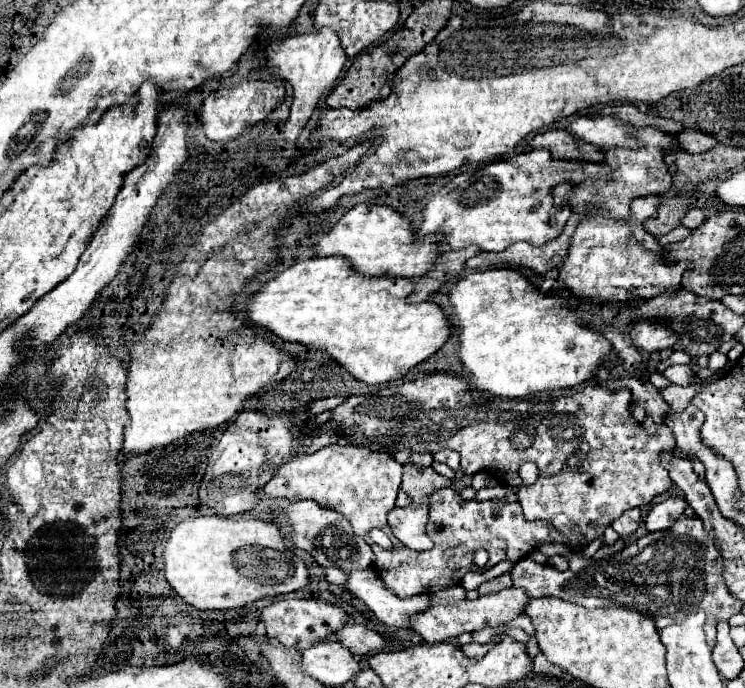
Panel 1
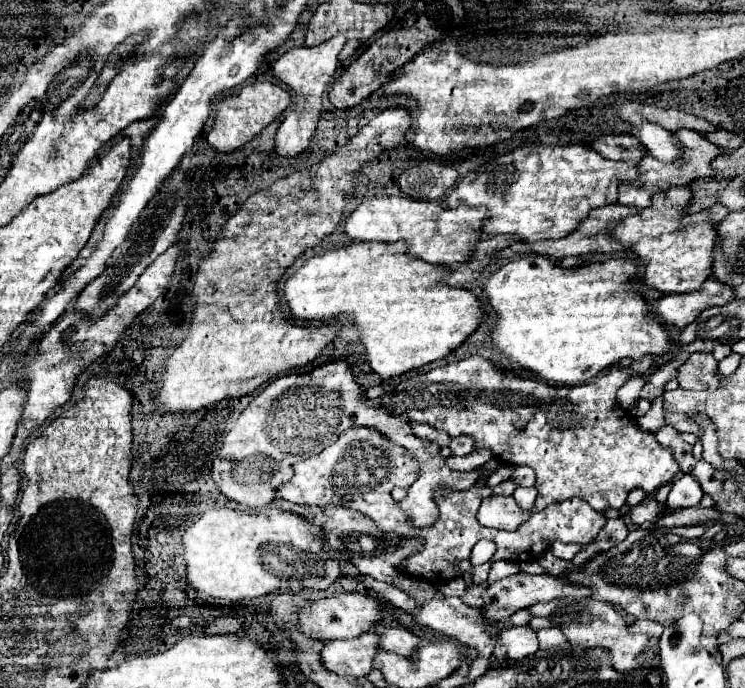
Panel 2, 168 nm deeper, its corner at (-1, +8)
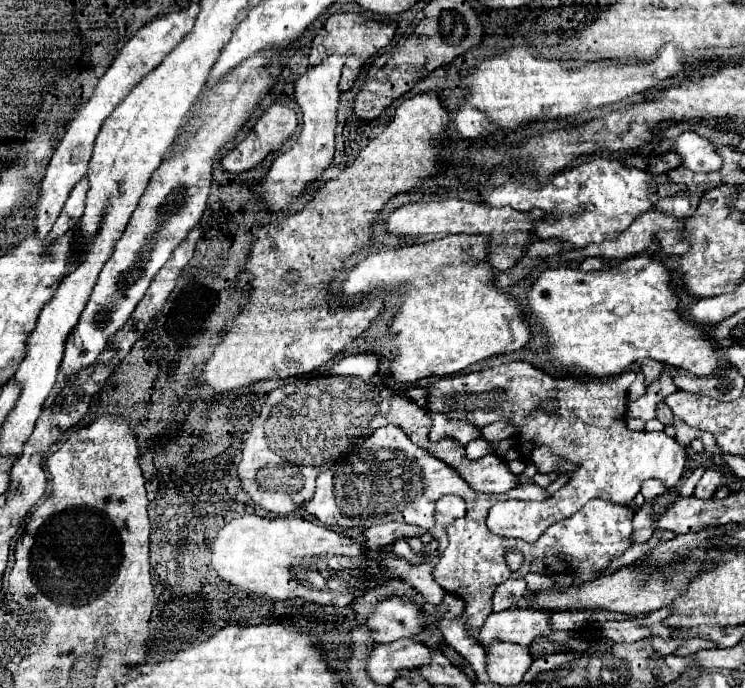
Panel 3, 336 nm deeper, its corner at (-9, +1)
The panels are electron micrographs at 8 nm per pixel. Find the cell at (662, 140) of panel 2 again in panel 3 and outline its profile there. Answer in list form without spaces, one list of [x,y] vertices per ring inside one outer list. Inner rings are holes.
[[[683,132],[673,142],[673,152],[679,156],[681,166],[693,172],[713,172],[721,168],[721,158],[713,152],[715,144],[697,136],[695,132]]]

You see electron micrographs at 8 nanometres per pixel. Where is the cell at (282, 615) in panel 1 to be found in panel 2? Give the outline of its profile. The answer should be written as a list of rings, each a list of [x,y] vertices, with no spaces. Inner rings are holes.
[[[341,593],[317,601],[307,601],[299,611],[299,629],[315,639],[353,639],[367,633],[381,621],[381,603],[371,595]]]

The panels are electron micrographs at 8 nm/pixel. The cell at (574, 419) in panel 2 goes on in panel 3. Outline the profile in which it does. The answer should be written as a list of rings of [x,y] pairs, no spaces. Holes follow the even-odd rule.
[[[507,362],[479,372],[443,376],[441,386],[427,388],[427,396],[425,400],[421,400],[421,406],[431,414],[441,412],[449,420],[465,420],[479,430],[497,420],[513,422],[513,426],[517,428],[515,436],[523,460],[531,460],[537,466],[539,474],[557,474],[569,478],[569,482],[563,488],[559,488],[551,498],[544,501],[505,500],[491,506],[487,516],[487,528],[493,534],[533,542],[541,536],[541,532],[545,532],[545,528],[549,528],[549,524],[563,520],[565,516],[571,516],[593,498],[603,498],[619,506],[631,506],[645,480],[659,480],[669,490],[681,480],[687,456],[685,448],[679,446],[675,438],[669,438],[665,432],[633,432],[627,428],[625,404],[627,390],[633,384],[633,380],[635,372],[625,372],[613,376],[611,380],[553,378],[527,362]]]

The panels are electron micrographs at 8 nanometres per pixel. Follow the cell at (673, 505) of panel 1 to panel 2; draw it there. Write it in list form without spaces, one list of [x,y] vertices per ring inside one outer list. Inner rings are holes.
[[[683,475],[681,479],[675,481],[669,497],[667,497],[667,507],[681,509],[681,507],[697,507],[703,497],[703,489],[699,481],[693,475]]]

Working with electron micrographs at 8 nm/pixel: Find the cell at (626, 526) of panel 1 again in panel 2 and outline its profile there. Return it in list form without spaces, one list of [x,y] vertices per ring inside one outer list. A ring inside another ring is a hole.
[[[645,499],[643,503],[639,503],[639,505],[629,509],[629,517],[637,525],[641,525],[645,521],[653,521],[659,513],[667,513],[667,505],[665,503],[657,503],[655,499]]]

